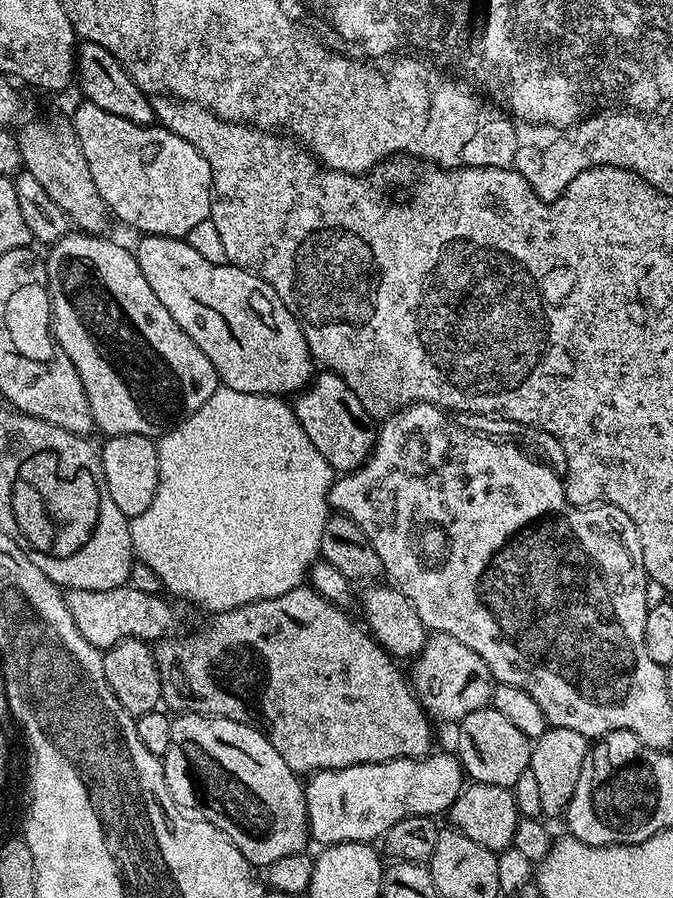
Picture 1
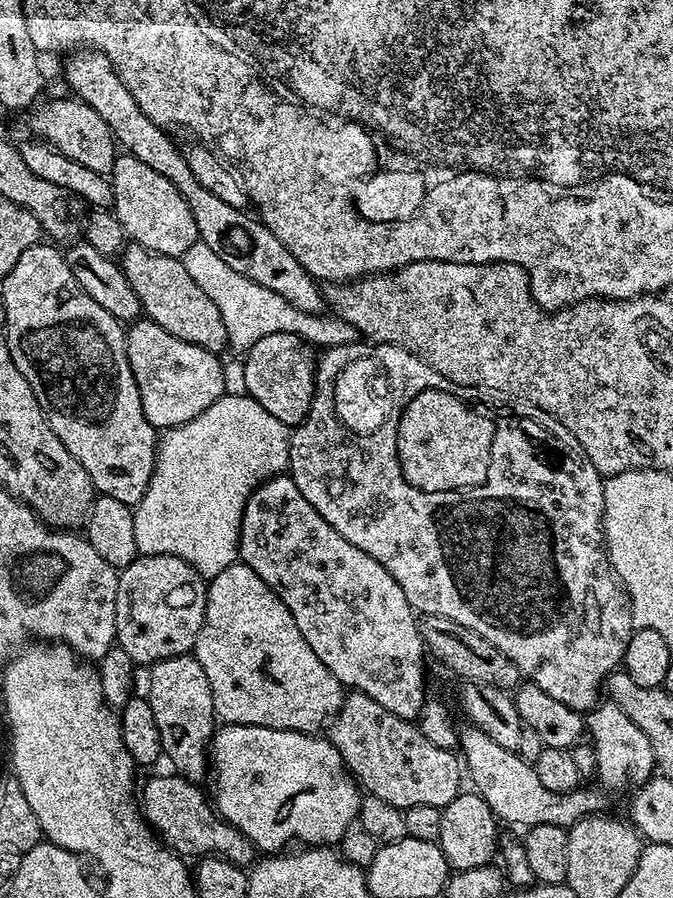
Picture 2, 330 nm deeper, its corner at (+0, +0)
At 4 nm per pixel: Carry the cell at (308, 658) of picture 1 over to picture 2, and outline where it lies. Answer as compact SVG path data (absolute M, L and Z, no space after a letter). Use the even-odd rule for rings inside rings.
M349 691L327 728L327 740L336 747L357 785L367 795L390 802L390 806L401 810L410 806L442 809L462 791L462 764L457 753L434 746L413 721L399 720L364 692Z

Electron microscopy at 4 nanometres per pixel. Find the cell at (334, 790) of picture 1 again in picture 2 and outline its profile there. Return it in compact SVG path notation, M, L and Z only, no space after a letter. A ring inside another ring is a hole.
M224 724L217 727L212 733L210 741L210 768L216 771L216 800L214 796L214 807L220 817L226 823L232 824L242 834L246 834L252 844L264 854L276 854L287 849L291 840L301 840L304 846L336 846L340 839L348 831L350 825L358 816L358 785L351 772L344 767L344 759L338 754L338 750L327 738L320 734L309 734L307 732L291 732L290 730L278 730L266 726L250 726L249 724Z

